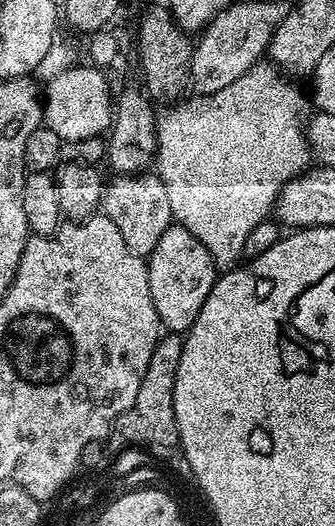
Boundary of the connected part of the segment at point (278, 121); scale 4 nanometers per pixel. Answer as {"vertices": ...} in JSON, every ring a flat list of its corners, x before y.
{"vertices":[[260,62,254,64,254,66,251,67,251,69,248,70,248,72,246,72,245,74,241,74,241,78,237,78,237,82,232,82,232,84,230,84,229,86,225,86,225,90,217,90,217,94,209,94,208,96,202,94,192,95,192,100,189,100,190,98,184,99,182,102,168,107,166,109,168,110,168,112,165,113,164,116,162,113,162,115,158,117,158,124,156,126,156,142,158,144,158,147,157,151,154,154,154,163,157,166,159,164,157,175,159,181,161,181,165,186,165,194,169,194,169,206,171,207,172,217,174,217,174,219,178,222,179,225,181,225,182,228,189,230,189,234,193,234,193,238,197,238,201,242,201,246,205,246,205,250,209,250,209,254,213,258,216,269,230,270,236,267,236,265,238,265,240,261,244,259,243,251,245,250,245,238,249,238,249,234,252,232,253,226,257,226,257,222,268,219,268,217,272,215,273,209,275,207,275,200,278,199,283,188,286,187,288,183,290,183,291,179,293,179,294,176,302,175,303,172,308,171,308,169,312,167,313,153,311,151,311,145,307,142,307,134,306,131,304,131,304,129,301,127,301,120,299,124,299,111,301,111,303,108,303,96,290,83,294,84,290,79,288,79,286,75,284,75,282,71,280,71,280,69,276,68,274,64,270,62]]}

